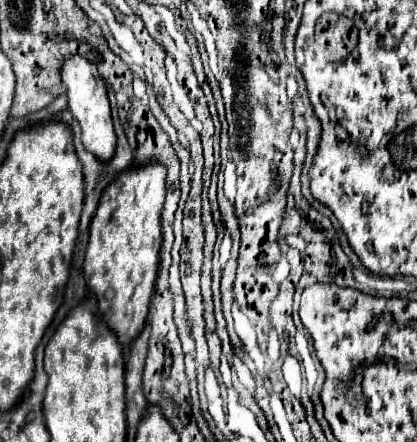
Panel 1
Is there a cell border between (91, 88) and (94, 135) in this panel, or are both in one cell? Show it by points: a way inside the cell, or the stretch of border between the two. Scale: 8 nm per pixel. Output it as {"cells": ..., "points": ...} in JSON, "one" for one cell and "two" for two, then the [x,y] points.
{"cells":"one","points":[[92,112]]}

